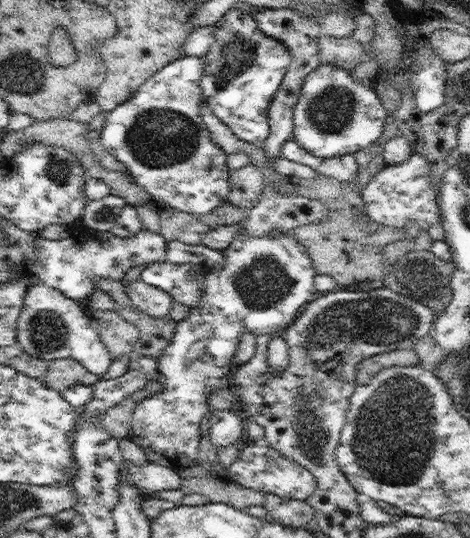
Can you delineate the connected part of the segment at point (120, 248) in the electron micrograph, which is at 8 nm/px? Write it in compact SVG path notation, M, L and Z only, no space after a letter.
M79 230L76 236L61 240L47 240L39 236L35 240L36 259L32 266L32 275L41 282L65 293L67 298L78 301L87 299L96 290L94 278L108 278L123 281L127 270L138 264L151 264L165 261L167 240L160 233L141 230L137 236L119 238L109 231Z

